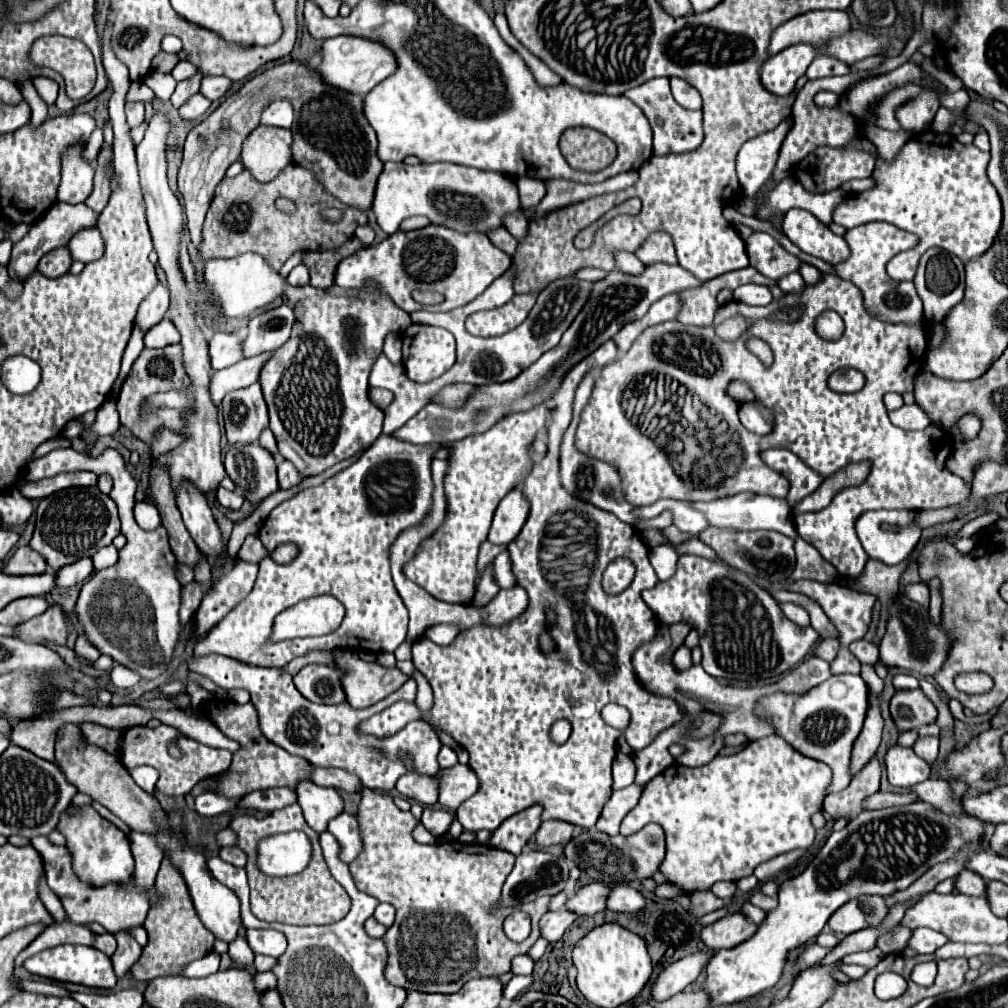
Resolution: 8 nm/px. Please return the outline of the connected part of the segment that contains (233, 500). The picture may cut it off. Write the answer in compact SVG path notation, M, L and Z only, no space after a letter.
M219 488L217 490L217 502L223 506L223 508L229 508L229 510L239 510L245 502L243 494L241 492L231 492L231 490L225 490L225 488Z

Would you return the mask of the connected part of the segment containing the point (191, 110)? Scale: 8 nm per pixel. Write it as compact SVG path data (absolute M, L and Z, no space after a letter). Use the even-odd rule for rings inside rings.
M195 94L195 96L191 96L191 98L179 108L179 114L181 114L181 118L185 118L185 120L195 120L195 118L203 116L209 106L211 106L211 100L209 100L209 98L205 98L203 94Z

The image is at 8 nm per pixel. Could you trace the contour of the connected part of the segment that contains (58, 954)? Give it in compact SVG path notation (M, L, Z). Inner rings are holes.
M65 944L65 946L55 946L49 950L43 950L37 956L27 958L25 970L31 974L37 974L37 976L43 976L43 978L61 980L61 982L75 982L75 984L93 986L93 988L113 988L117 982L111 958L95 948L89 948L89 946Z

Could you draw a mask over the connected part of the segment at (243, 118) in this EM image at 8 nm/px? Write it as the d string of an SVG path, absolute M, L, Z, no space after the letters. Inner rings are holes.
M291 60L247 80L239 92L231 94L211 116L193 126L189 132L177 184L185 204L187 230L195 248L201 246L201 228L213 202L217 184L223 180L227 168L239 160L241 146L245 138L261 124L263 110L273 100L283 98L295 106L295 114L301 116L303 108L307 112L307 154L293 154L295 164L313 170L317 178L325 182L325 188L341 202L361 210L371 210L375 184L383 170L383 162L377 158L375 130L369 128L369 122L363 114L363 96L331 88L325 84L319 72L311 70L299 60Z

